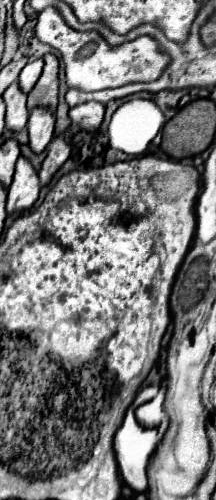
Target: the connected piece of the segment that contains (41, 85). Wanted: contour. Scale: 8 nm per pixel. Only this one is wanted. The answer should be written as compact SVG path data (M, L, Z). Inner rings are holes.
M46 53L44 55L44 71L34 85L34 89L28 93L28 109L34 109L36 105L46 105L52 111L56 111L58 103L58 73L60 73L60 61L56 55Z

